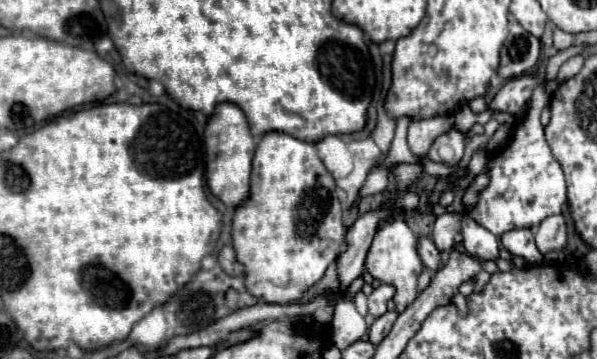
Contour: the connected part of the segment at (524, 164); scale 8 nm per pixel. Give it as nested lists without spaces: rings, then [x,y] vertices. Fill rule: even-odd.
[[[539,83],[531,95],[527,117],[515,125],[515,131],[503,151],[491,155],[485,165],[489,167],[489,187],[481,191],[481,199],[477,199],[477,207],[469,211],[469,217],[493,235],[503,235],[515,227],[537,227],[545,217],[561,213],[563,203],[567,201],[565,173],[561,171],[561,163],[553,159],[551,147],[545,139],[545,129],[539,121],[549,97],[549,91]]]

